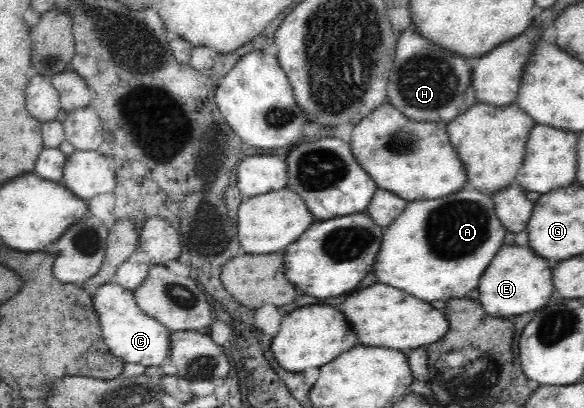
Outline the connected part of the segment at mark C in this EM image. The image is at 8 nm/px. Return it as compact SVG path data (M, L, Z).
M107 282L95 290L91 303L93 303L93 309L97 311L103 342L113 355L124 363L132 362L146 367L166 364L171 356L169 331L155 318L149 317L139 309L134 293L125 290L117 282Z

